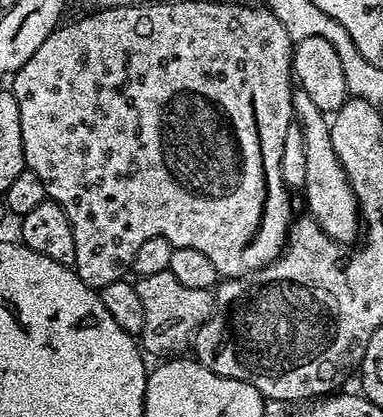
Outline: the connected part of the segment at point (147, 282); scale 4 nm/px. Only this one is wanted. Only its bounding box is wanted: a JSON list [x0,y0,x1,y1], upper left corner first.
[134,270,214,356]

